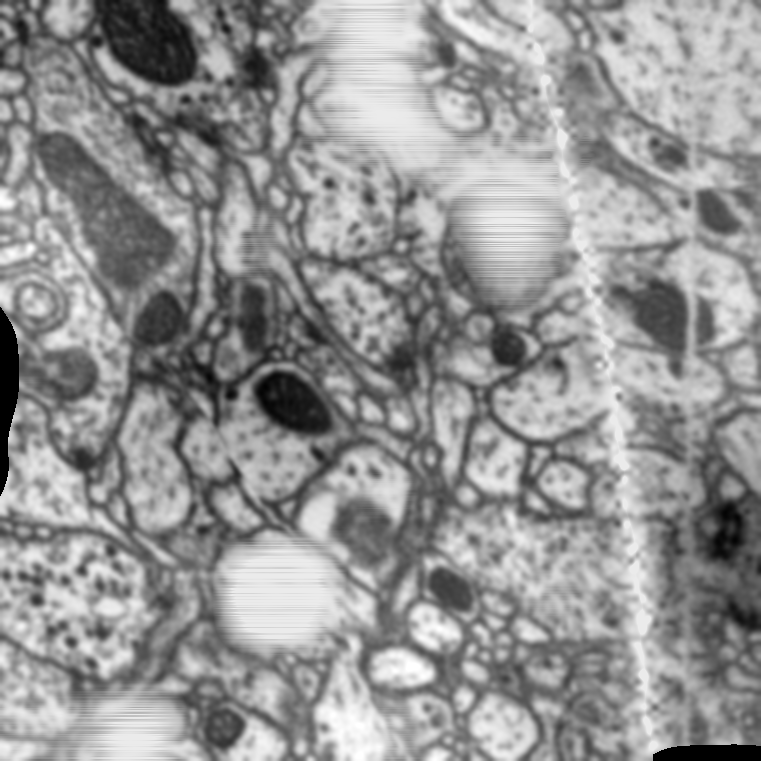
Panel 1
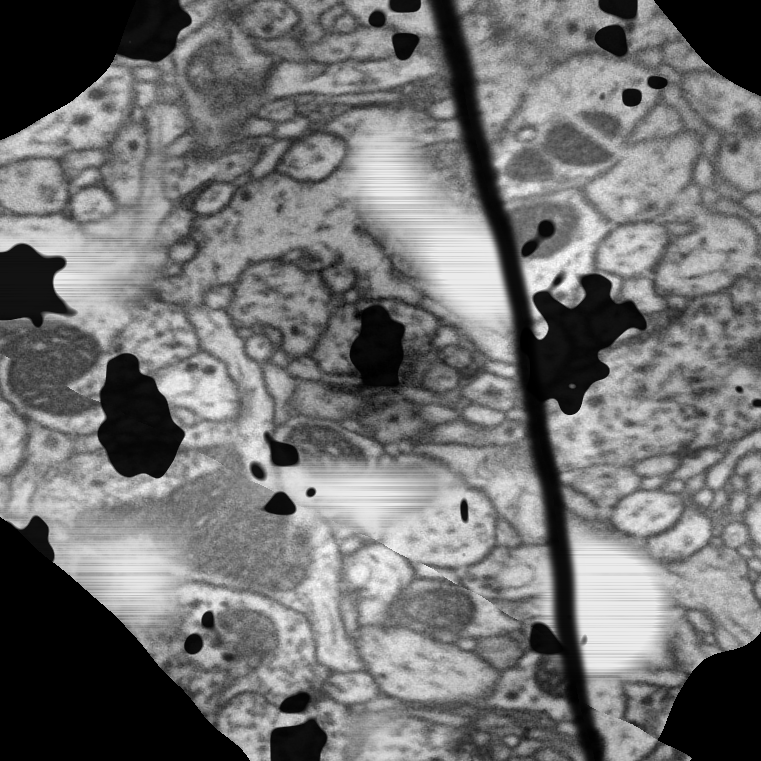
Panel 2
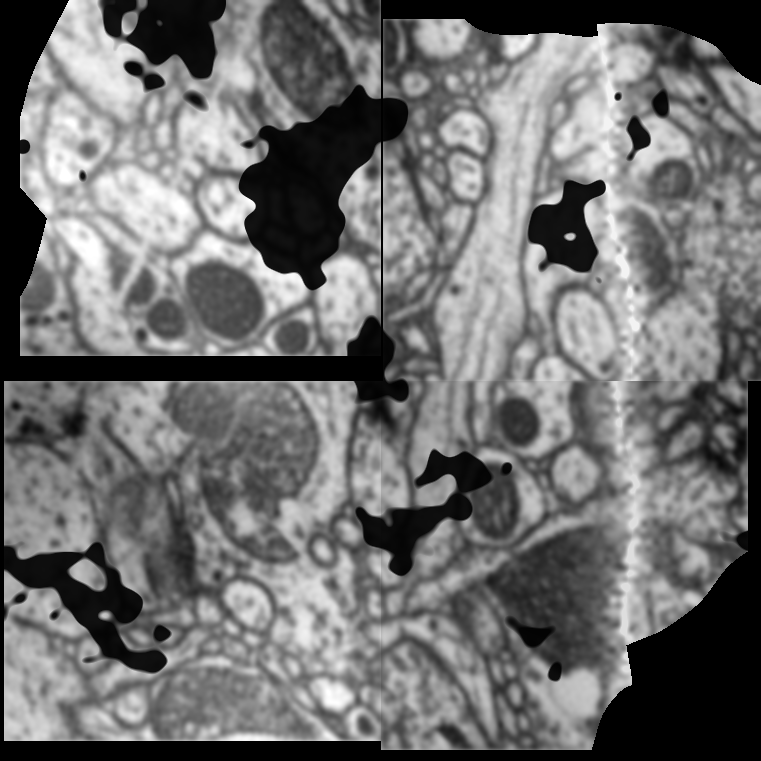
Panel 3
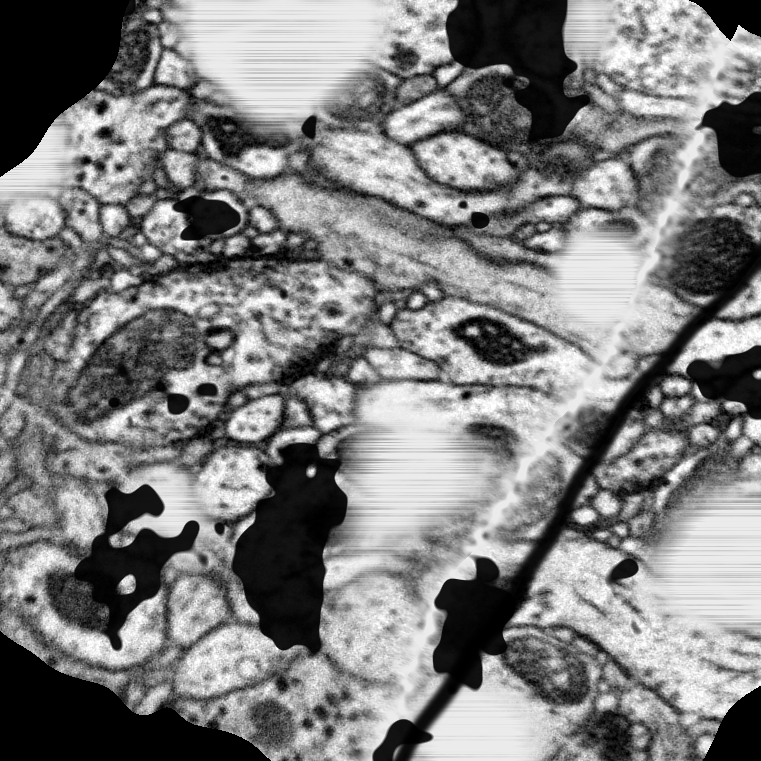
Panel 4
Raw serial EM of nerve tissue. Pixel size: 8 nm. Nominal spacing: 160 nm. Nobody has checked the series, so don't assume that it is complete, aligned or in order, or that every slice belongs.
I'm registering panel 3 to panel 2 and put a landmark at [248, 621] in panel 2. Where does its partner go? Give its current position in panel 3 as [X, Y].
[652, 535]

